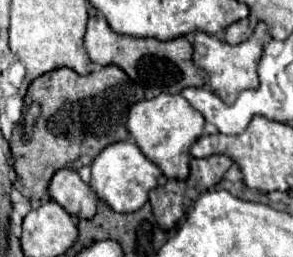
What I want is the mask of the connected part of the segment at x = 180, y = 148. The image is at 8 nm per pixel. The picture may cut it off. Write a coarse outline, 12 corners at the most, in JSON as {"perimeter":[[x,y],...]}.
{"perimeter":[[181,94],[131,106],[127,130],[167,178],[189,176],[203,114]]}

